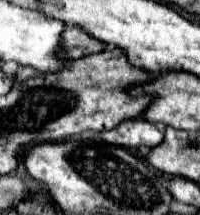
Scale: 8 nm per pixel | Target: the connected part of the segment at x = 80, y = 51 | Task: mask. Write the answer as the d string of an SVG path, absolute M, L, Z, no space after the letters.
M67 26L65 32L63 32L59 58L77 60L77 58L83 58L83 56L89 56L89 54L97 54L97 52L103 52L103 50L105 50L103 42L91 38L89 34L85 34L79 28Z

